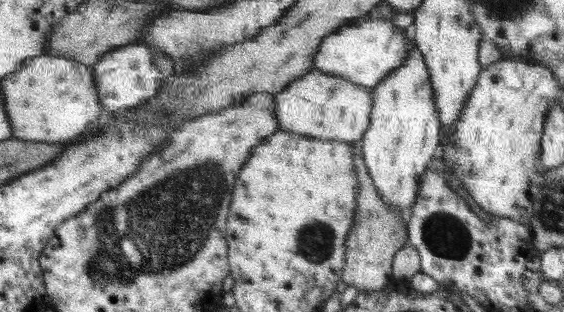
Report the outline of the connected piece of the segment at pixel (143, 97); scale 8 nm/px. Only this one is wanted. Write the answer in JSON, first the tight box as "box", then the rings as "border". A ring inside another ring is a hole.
{"box":[91,43,178,113],"border":[[[141,43],[117,47],[105,53],[91,67],[100,105],[107,113],[121,112],[149,102],[160,92],[163,82],[177,73],[178,69],[168,54]]]}

